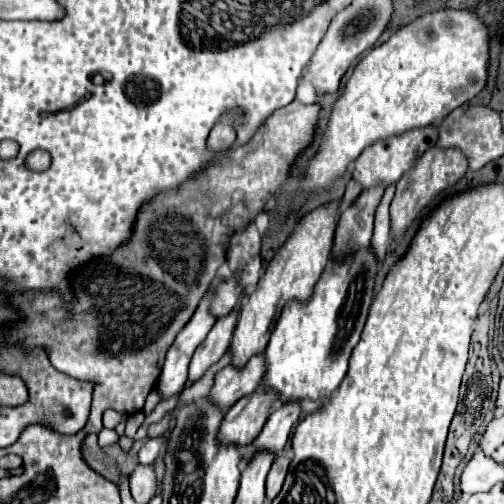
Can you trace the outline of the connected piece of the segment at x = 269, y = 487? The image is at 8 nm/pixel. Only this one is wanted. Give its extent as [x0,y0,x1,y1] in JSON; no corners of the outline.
[266,453,290,501]

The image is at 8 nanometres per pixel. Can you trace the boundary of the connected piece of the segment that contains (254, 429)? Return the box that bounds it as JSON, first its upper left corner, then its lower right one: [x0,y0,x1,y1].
[218,391,276,447]

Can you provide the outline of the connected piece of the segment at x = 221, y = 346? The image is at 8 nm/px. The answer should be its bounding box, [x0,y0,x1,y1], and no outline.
[188,305,240,381]

